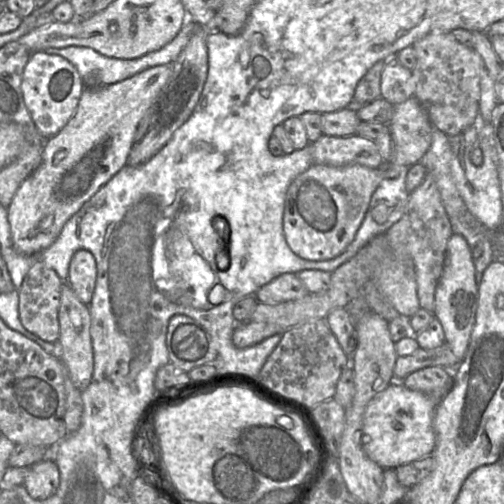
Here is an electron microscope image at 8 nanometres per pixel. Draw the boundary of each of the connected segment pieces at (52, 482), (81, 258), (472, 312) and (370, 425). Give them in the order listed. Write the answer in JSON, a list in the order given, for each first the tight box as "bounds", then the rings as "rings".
[{"bounds":[23,458,59,500],"rings":[[[45,458],[26,469],[23,485],[31,498],[45,500],[56,492],[59,482],[57,464],[52,458]]]},{"bounds":[68,249,97,305],"rings":[[[80,249],[72,257],[68,271],[68,285],[79,300],[89,305],[96,286],[97,267],[93,254]]]},{"bounds":[434,234,478,361],"rings":[[[453,234],[447,244],[443,272],[435,291],[434,316],[443,327],[445,344],[460,361],[465,355],[476,320],[478,285],[472,251],[463,236]]]},{"bounds":[361,381,435,469],"rings":[[[402,381],[392,382],[368,403],[363,414],[361,444],[365,454],[383,469],[396,469],[431,455],[435,447],[435,434],[432,427],[435,408],[435,404],[422,392],[408,389]]]}]

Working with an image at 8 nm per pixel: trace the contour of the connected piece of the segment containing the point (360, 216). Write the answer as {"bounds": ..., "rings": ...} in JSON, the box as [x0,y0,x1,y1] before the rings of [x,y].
{"bounds":[283,164,384,261],"rings":[[[313,164],[289,185],[284,205],[283,231],[290,249],[299,257],[311,261],[325,261],[342,254],[354,240],[368,210],[371,198],[384,178],[381,168],[359,164],[342,167]]]}

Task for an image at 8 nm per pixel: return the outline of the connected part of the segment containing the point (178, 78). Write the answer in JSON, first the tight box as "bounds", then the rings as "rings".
{"bounds":[128,26,208,166],"rings":[[[201,26],[192,33],[187,45],[172,64],[171,77],[140,122],[128,157],[131,166],[144,164],[158,153],[194,111],[208,73],[207,29]]]}

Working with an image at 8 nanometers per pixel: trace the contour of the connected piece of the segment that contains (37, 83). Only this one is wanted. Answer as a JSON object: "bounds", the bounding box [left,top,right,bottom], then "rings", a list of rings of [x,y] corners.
{"bounds":[21,51,84,139],"rings":[[[35,51],[25,65],[21,82],[23,99],[36,128],[45,139],[56,135],[67,124],[84,89],[78,70],[62,56]]]}

